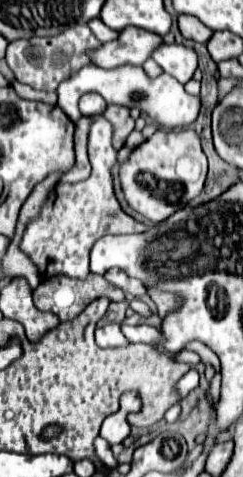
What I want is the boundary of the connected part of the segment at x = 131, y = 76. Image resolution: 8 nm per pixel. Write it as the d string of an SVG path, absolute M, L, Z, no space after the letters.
M87 64L77 74L73 74L69 80L59 84L59 88L57 88L59 102L57 102L57 106L75 122L77 120L77 102L87 92L101 94L107 104L139 108L141 112L149 114L151 120L159 122L165 128L189 126L189 124L195 122L195 118L199 114L199 98L189 96L183 90L183 84L179 84L173 76L161 74L159 78L149 78L143 72L143 68L137 68L137 66L123 66L123 68L115 68L115 70L103 70L103 68L97 68L93 64Z

